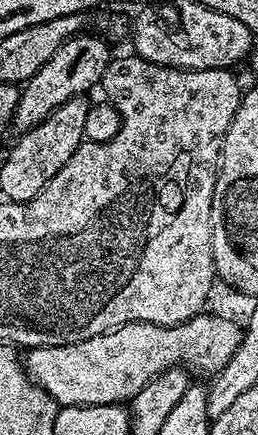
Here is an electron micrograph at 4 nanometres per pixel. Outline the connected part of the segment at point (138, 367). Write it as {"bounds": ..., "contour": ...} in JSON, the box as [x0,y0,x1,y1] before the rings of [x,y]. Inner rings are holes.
{"bounds":[25,312,241,406],"contour":[[[210,312],[198,314],[180,326],[127,322],[116,330],[68,346],[36,346],[25,354],[25,369],[50,398],[64,406],[114,406],[131,399],[161,372],[171,366],[200,370],[214,376],[229,364],[241,341],[240,323]]]}

